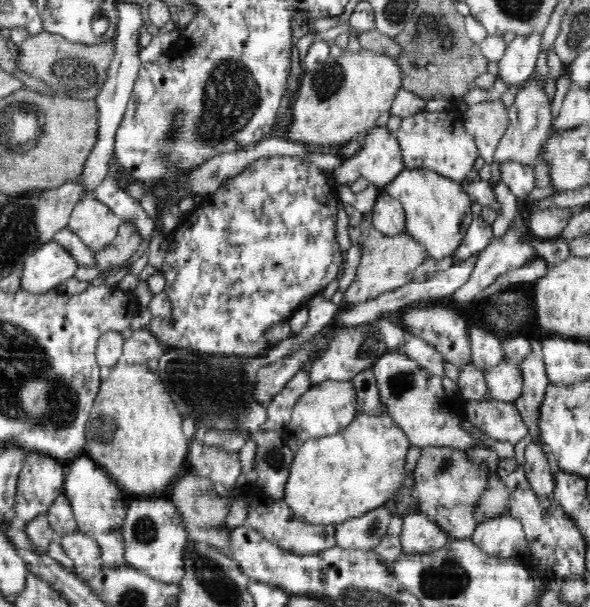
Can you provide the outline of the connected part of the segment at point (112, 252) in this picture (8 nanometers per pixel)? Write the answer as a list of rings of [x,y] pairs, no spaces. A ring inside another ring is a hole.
[[[122,222],[117,237],[100,252],[94,252],[95,266],[103,271],[122,266],[124,262],[128,262],[134,256],[134,252],[138,250],[142,240],[136,223]]]

